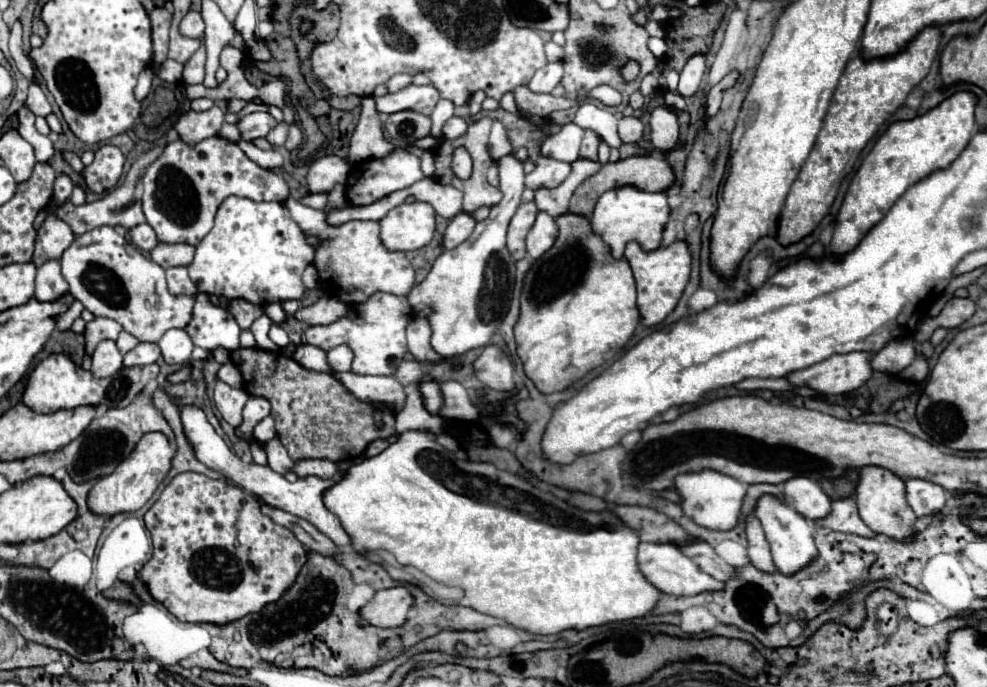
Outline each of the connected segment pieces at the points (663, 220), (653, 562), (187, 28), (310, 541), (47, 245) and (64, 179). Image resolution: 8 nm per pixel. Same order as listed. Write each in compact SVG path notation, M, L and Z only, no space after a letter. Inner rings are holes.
M625 185L625 187L609 189L599 197L595 211L593 211L593 217L591 217L591 227L611 247L613 257L621 259L625 245L629 241L641 243L641 247L645 251L657 249L661 245L663 227L669 221L669 213L671 213L671 209L669 209L665 191L653 193L653 191L641 191L633 185Z
M641 543L637 549L637 563L643 573L643 577L655 585L661 593L667 595L697 595L703 591L717 591L723 589L723 583L713 579L711 575L699 571L695 563L681 555L681 551L675 545L653 545L653 543Z
M191 9L191 11L183 17L179 29L181 29L181 35L183 35L183 37L197 39L197 41L201 41L201 45L205 43L205 23L203 23L203 17L201 17L199 11L193 11L193 9Z
M261 505L263 513L267 513L277 525L283 525L287 529L293 531L293 535L311 551L317 551L321 555L333 555L337 553L337 547L333 545L331 539L327 539L323 533L319 533L309 521L301 519L301 517L295 517L291 513L285 513L281 509L275 509L275 507L269 507L269 505Z
M51 201L47 205L47 219L43 221L41 229L37 231L37 241L35 241L35 253L33 253L33 263L39 267L49 259L59 259L61 253L73 243L75 235L71 227L61 221L55 213L57 205Z
M65 173L57 175L57 179L55 179L55 191L53 191L55 203L57 205L65 203L69 199L69 195L71 195L71 189L73 189L73 183L71 183L69 175L65 175Z

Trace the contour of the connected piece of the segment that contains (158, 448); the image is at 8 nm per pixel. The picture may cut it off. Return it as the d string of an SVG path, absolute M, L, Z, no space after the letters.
M157 431L145 433L141 441L137 443L137 447L133 449L133 453L125 461L121 461L111 475L101 477L93 485L93 489L89 491L89 499L87 499L89 509L93 513L109 515L109 517L115 513L131 513L131 511L141 509L153 497L157 487L163 483L163 479L171 471L171 461L175 453L177 449L167 435L157 433Z

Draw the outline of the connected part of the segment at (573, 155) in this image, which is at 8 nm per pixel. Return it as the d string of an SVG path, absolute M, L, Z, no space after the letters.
M567 123L561 127L559 133L545 137L541 145L541 153L557 161L573 163L579 157L581 139L583 139L583 129L575 123Z

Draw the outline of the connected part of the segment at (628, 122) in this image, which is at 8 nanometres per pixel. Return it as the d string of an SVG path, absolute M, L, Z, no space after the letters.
M623 117L619 121L619 137L623 143L637 143L643 135L643 123L637 117Z

